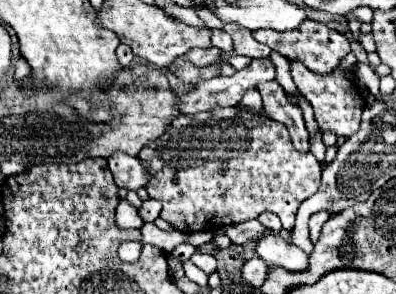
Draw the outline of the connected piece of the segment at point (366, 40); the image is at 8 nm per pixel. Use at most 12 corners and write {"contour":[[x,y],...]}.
{"contour":[[371,23],[361,25],[361,45],[367,53],[375,51]]}

